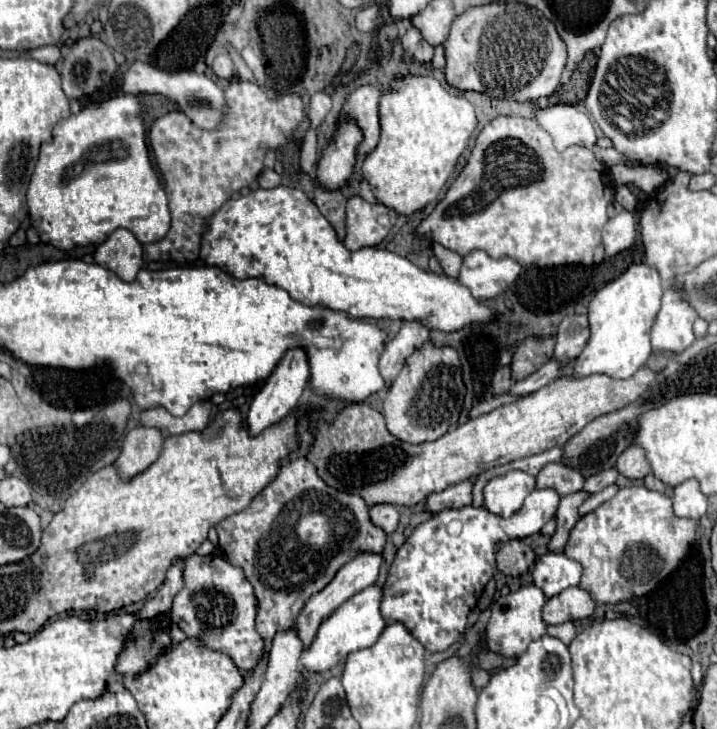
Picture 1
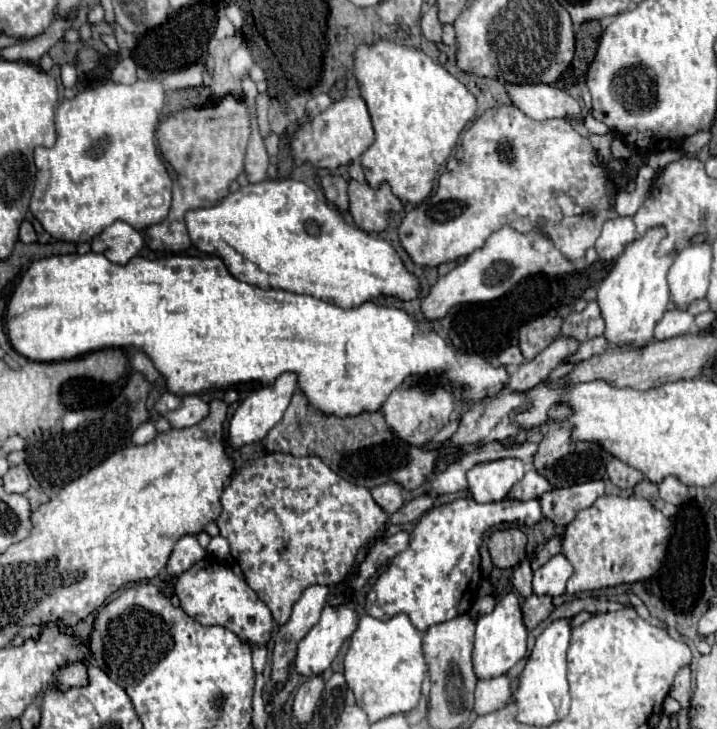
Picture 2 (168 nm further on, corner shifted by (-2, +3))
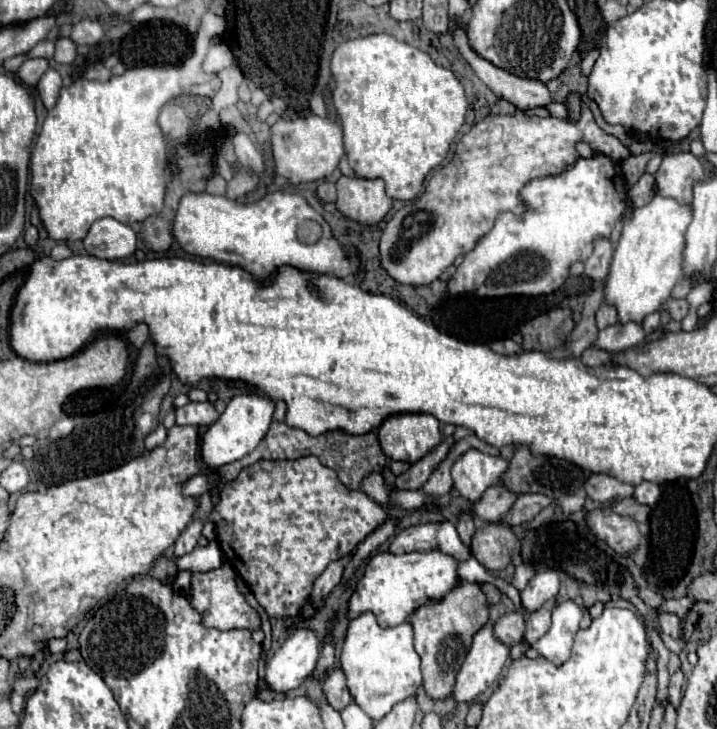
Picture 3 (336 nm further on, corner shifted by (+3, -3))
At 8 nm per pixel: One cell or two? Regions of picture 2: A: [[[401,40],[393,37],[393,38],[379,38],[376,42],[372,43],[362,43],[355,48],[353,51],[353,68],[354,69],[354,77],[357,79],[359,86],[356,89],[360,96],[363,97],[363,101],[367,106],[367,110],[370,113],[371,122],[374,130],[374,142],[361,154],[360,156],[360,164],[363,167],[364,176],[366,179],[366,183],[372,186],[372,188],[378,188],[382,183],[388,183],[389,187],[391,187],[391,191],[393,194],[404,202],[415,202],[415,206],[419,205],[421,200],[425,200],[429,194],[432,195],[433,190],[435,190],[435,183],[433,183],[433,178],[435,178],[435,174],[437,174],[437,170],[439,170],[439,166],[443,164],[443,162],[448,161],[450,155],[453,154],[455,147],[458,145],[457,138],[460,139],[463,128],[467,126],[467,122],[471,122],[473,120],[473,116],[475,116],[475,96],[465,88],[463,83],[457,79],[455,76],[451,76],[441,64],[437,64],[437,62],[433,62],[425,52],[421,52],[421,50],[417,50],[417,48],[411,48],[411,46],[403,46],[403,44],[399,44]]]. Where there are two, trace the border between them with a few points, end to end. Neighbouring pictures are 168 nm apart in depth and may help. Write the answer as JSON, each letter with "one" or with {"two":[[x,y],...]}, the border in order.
{"A":"one"}

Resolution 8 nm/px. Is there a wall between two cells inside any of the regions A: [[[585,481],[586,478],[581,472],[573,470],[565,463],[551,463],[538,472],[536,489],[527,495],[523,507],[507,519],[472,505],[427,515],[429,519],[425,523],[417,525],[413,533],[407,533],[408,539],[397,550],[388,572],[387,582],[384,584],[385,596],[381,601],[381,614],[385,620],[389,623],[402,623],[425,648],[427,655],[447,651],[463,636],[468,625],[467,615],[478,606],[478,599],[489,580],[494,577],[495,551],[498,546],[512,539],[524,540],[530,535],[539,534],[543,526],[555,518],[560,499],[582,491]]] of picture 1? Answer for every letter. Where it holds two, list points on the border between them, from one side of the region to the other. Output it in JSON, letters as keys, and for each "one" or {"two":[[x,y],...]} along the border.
{"A":{"two":[[536,489],[551,486],[561,497]]}}

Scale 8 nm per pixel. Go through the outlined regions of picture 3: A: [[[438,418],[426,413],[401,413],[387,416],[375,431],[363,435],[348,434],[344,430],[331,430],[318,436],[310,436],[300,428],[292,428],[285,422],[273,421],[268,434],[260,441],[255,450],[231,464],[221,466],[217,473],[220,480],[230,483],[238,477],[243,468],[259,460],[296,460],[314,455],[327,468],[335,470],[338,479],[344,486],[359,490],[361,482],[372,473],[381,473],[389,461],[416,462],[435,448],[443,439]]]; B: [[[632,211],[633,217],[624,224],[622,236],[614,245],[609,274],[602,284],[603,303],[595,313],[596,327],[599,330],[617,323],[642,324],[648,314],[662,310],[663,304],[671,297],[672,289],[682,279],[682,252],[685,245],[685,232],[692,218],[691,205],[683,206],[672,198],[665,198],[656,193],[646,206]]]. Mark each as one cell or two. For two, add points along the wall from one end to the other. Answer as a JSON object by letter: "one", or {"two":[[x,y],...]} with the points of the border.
{"A":{"two":[[376,430],[380,447],[390,459]]},"B":{"two":[[603,303],[607,303],[615,310],[618,322]]}}

